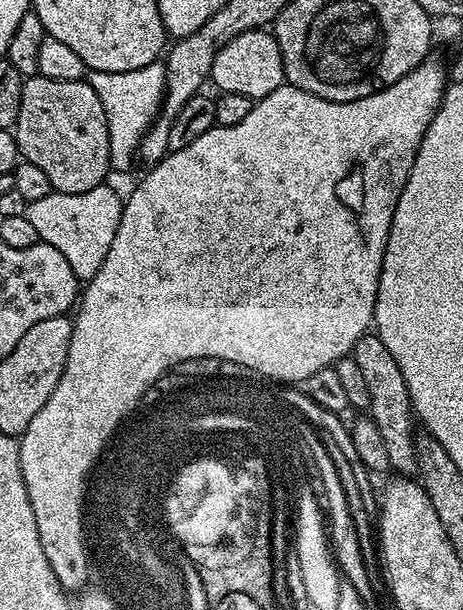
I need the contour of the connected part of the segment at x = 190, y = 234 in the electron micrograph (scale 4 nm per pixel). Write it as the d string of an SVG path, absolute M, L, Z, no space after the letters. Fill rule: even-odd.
M426 59L411 73L407 73L407 77L395 81L385 90L350 103L332 103L310 91L282 85L267 93L267 97L256 100L251 113L247 113L247 117L243 117L239 125L214 125L210 131L203 133L203 137L191 141L191 145L178 151L170 151L146 170L149 172L138 181L137 188L127 195L121 208L119 229L115 229L115 241L111 241L111 249L107 249L107 257L103 265L99 265L99 273L95 273L95 277L84 284L79 306L72 316L71 349L67 349L67 365L63 369L63 377L59 377L55 393L47 397L47 405L43 405L39 413L35 413L31 425L27 425L27 429L19 437L21 472L27 497L31 497L31 513L35 513L35 529L39 529L39 545L43 545L43 553L47 553L47 565L51 565L51 573L55 573L59 585L66 593L80 592L81 579L85 579L85 555L81 555L79 526L81 491L89 480L94 464L101 457L99 449L101 443L105 443L105 435L109 435L113 423L127 417L129 407L133 407L133 399L141 395L145 383L153 383L153 375L163 373L163 369L174 367L177 363L226 355L228 359L241 359L241 363L249 363L249 367L261 367L259 373L265 375L269 381L297 385L311 377L315 369L332 367L346 358L359 337L363 337L370 330L383 253L395 205L403 193L403 185L407 185L407 177L415 165L419 145L445 95L447 67L444 62L436 63L435 59Z

